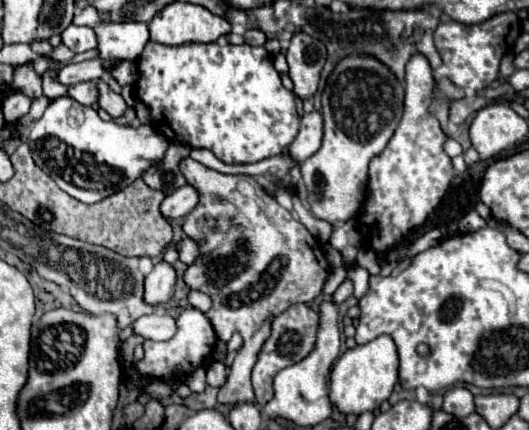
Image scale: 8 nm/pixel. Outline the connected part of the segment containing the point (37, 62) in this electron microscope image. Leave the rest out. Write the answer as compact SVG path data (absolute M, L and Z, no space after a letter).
M35 58L33 62L29 62L31 66L33 66L33 70L37 72L37 74L43 74L45 70L49 70L49 68L55 68L59 62L57 60L49 60L49 58Z

